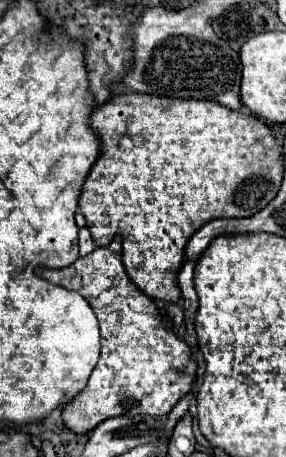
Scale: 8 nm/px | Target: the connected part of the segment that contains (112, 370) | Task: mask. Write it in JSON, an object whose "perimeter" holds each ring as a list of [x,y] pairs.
{"perimeter":[[[114,237],[108,247],[96,247],[70,267],[38,267],[36,273],[56,285],[82,293],[100,321],[102,355],[88,385],[62,411],[68,429],[86,435],[104,419],[118,415],[162,417],[190,393],[198,369],[192,351],[184,339],[162,323],[162,315],[152,299],[132,285],[122,265],[122,237]]]}

